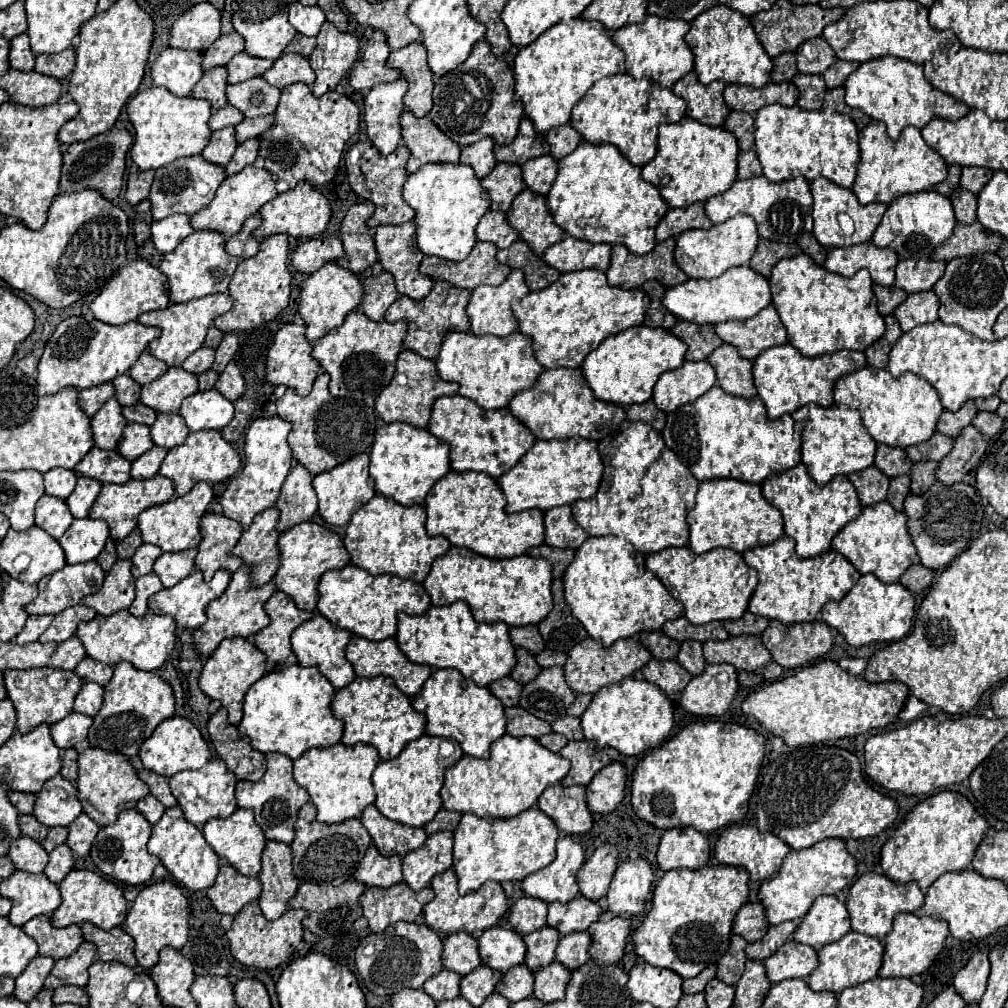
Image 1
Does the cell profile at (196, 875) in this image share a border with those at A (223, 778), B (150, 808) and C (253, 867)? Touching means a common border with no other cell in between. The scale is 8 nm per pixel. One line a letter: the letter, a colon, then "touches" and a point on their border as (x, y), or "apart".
A: touches (186, 818)
B: touches (161, 816)
C: touches (209, 844)

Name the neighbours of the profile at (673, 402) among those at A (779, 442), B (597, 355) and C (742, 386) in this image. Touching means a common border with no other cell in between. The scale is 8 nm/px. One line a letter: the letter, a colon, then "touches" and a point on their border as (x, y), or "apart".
A: touches (693, 401)
B: touches (664, 372)
C: touches (714, 370)

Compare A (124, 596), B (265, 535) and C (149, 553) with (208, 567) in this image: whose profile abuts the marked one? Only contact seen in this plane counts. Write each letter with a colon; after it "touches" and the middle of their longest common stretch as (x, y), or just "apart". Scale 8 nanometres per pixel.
A: apart
B: touches (235, 545)
C: apart

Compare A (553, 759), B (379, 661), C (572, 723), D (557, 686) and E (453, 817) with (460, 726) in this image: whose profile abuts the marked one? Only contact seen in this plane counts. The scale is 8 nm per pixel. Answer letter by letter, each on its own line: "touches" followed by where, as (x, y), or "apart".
A: touches (489, 750)
B: touches (423, 685)
C: apart
D: apart
E: apart

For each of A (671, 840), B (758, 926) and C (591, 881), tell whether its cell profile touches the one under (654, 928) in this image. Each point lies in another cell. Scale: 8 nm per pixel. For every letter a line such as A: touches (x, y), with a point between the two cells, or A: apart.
A: touches (688, 868)
B: touches (735, 917)
C: apart

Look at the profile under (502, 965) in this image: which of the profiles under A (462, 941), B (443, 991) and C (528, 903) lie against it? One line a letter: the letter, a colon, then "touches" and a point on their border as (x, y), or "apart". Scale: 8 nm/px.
A: touches (479, 951)
B: apart
C: touches (514, 930)

